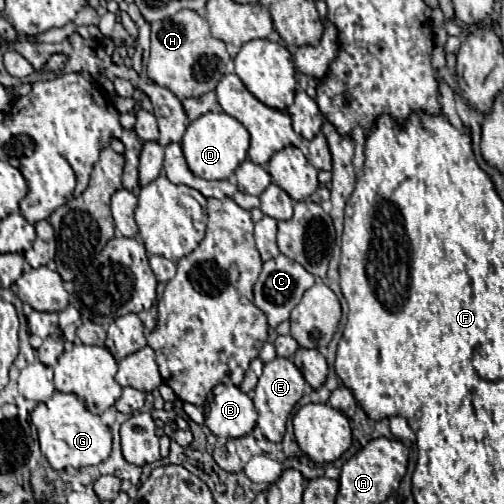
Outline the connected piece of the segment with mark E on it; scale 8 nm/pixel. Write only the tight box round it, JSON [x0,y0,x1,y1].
[251,357,305,443]

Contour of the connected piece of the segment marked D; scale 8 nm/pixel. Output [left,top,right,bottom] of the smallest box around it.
[183,111,249,179]

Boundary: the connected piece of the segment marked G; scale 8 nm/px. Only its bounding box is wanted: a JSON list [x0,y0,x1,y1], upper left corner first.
[31,391,111,471]

